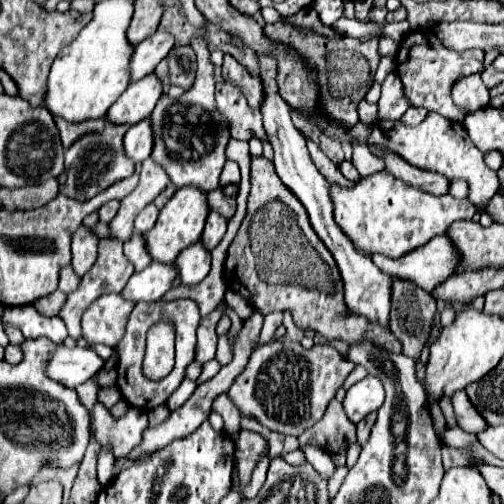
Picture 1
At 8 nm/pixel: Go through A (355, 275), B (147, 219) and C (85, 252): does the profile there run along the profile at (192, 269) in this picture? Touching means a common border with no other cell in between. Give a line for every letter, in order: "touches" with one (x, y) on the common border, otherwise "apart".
A: apart
B: apart
C: apart

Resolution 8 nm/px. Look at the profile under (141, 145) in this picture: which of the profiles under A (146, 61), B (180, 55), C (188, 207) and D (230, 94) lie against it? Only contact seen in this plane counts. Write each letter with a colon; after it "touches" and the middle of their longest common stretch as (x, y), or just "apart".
A: apart
B: apart
C: apart
D: apart

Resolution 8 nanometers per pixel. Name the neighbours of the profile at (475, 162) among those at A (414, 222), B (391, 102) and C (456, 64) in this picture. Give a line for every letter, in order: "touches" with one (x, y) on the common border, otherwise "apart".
A: touches (473, 204)
B: touches (389, 120)
C: touches (444, 116)

